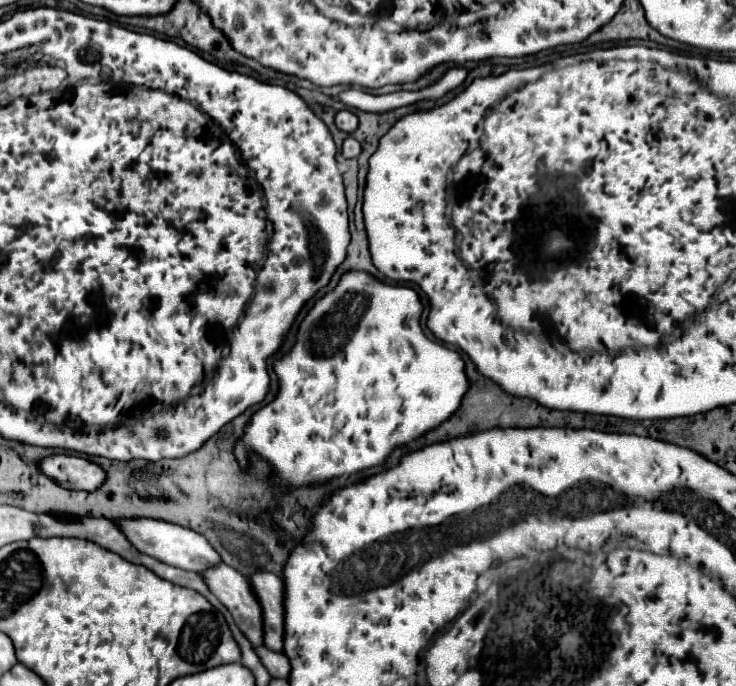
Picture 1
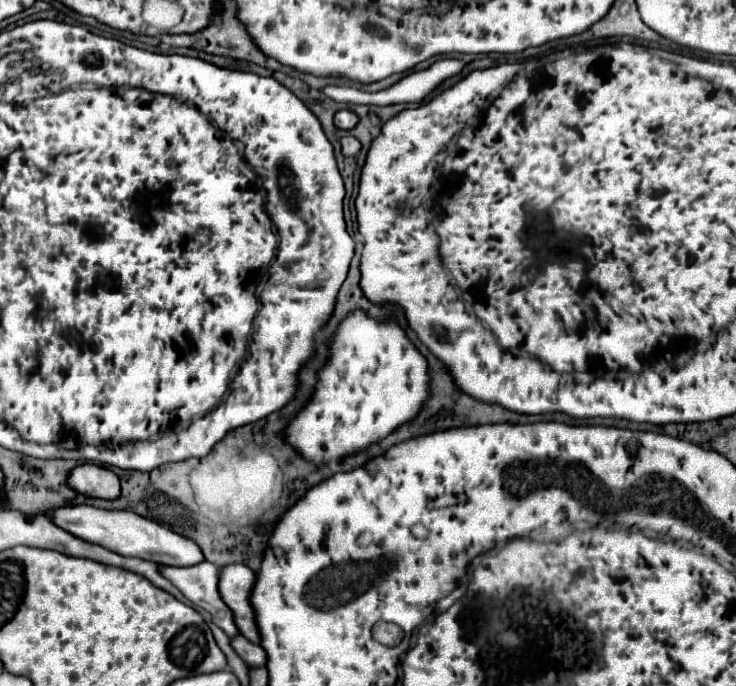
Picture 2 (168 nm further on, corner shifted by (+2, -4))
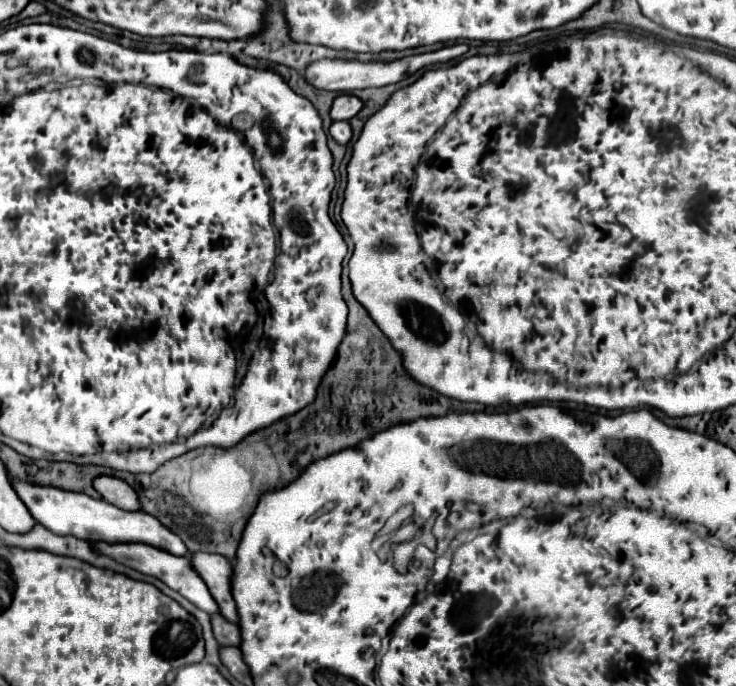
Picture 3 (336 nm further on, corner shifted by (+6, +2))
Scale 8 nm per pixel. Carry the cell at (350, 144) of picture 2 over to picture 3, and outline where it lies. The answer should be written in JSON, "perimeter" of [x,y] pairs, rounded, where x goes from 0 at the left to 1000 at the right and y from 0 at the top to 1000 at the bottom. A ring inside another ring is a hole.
{"perimeter":[[[452,178],[450,187],[447,187],[447,192],[455,201],[455,207],[461,207],[461,210],[474,210],[474,204],[480,198],[474,178]]]}

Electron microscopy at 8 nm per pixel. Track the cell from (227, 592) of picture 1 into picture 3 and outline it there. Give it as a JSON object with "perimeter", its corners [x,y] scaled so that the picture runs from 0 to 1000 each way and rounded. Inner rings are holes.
{"perimeter":[[[129,790],[129,799],[145,810],[154,810],[159,819],[164,822],[173,822],[194,837],[202,837],[202,840],[211,840],[211,843],[219,843],[219,848],[224,848],[232,860],[243,863],[246,869],[251,869],[257,878],[262,878],[268,886],[279,889],[281,895],[298,895],[298,883],[295,878],[289,875],[289,869],[284,866],[281,860],[281,851],[276,848],[276,843],[265,834],[262,822],[260,822],[260,813],[257,810],[235,810],[235,808],[227,808],[227,805],[219,805],[216,799],[208,799],[208,796],[200,796],[200,793],[143,793],[143,790]]]}

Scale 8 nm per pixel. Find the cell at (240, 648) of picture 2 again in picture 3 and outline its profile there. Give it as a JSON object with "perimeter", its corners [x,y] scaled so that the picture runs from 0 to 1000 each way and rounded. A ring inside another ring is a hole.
{"perimeter":[[[300,895],[287,898],[289,907],[289,924],[300,942],[327,942],[327,918],[325,913],[317,913]]]}

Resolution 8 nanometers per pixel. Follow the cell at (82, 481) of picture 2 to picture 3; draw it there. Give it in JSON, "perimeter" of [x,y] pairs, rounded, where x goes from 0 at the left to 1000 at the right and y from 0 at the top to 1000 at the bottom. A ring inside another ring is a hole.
{"perimeter":[[[132,694],[126,700],[126,708],[148,735],[167,743],[189,743],[186,720],[170,700],[151,697],[151,694]]]}

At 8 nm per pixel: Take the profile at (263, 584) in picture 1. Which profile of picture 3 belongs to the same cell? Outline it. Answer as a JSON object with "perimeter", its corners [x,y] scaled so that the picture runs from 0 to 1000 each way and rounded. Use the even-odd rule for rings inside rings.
{"perimeter":[[[268,805],[260,810],[262,810],[262,825],[268,825],[268,834],[273,837],[273,843],[279,843],[284,863],[289,866],[292,878],[298,880],[300,898],[317,910],[325,910],[325,895],[322,895],[319,875],[314,866],[317,822],[300,808]]]}

